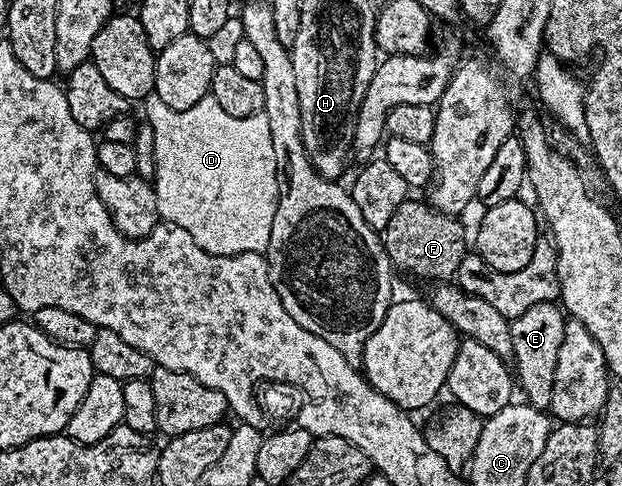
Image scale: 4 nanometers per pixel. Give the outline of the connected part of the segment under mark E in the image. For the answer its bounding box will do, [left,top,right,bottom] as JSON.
[510,302,568,411]

